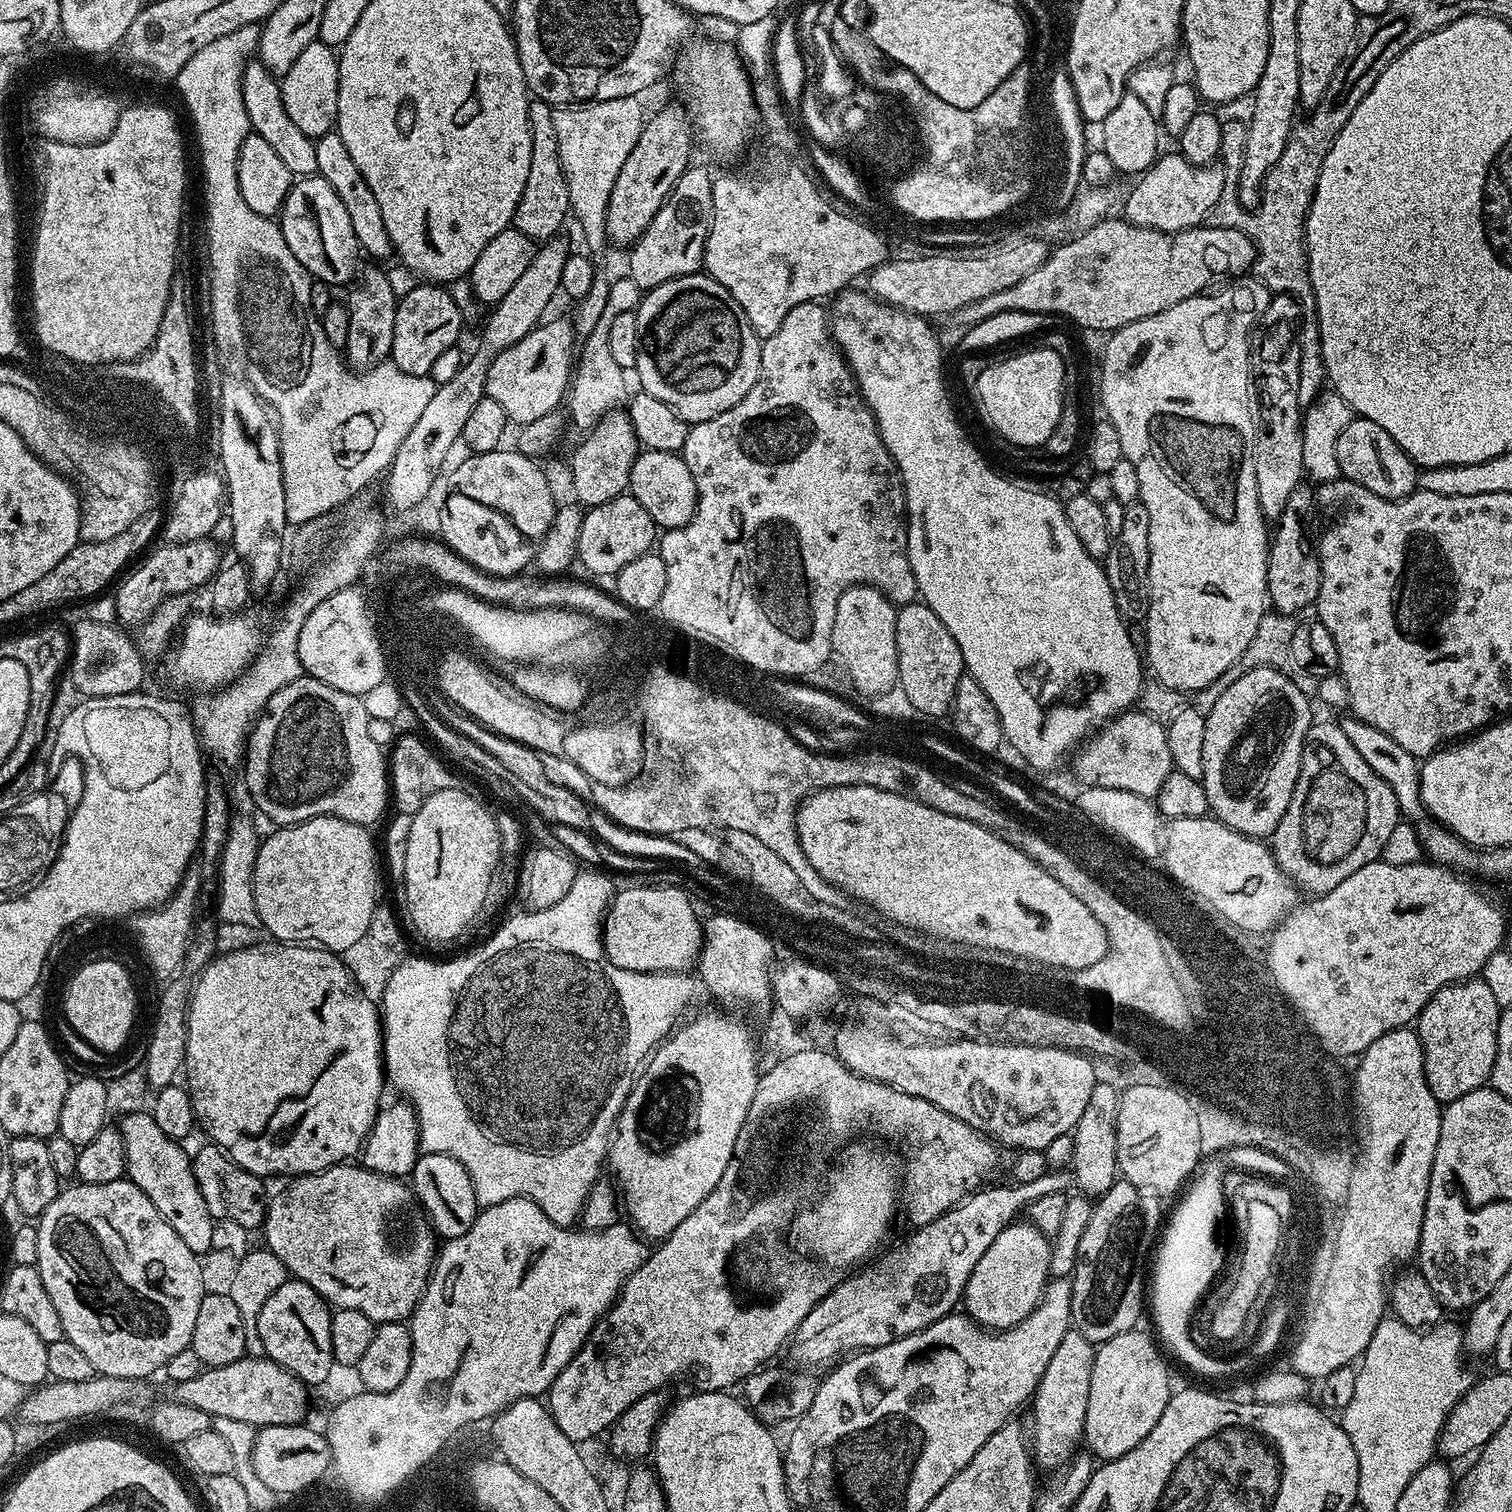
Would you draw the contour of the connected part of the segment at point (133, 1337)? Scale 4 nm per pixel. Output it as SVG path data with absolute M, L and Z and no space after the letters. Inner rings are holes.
M125 1178L106 1182L105 1184L73 1183L73 1188L65 1187L59 1191L44 1212L41 1212L36 1224L38 1234L38 1258L35 1266L42 1274L42 1286L46 1286L46 1294L50 1294L50 1302L58 1310L58 1318L62 1318L64 1339L74 1342L78 1350L86 1353L86 1358L96 1367L97 1373L114 1378L130 1378L143 1380L152 1378L156 1371L160 1372L176 1354L181 1354L192 1343L194 1322L198 1319L198 1306L202 1306L202 1298L206 1295L204 1288L204 1272L200 1269L201 1257L190 1250L182 1238L175 1233L174 1227L158 1212L150 1198L132 1182Z

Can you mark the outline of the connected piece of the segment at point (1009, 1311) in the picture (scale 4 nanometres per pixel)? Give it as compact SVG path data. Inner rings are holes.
M1023 1223L1008 1224L1006 1230L1002 1230L998 1234L998 1238L994 1238L990 1250L986 1250L986 1254L982 1254L982 1262L978 1262L978 1266L974 1266L974 1274L970 1274L970 1282L964 1291L962 1304L963 1307L968 1307L965 1308L967 1315L971 1316L977 1324L989 1330L1013 1328L1015 1324L1022 1322L1022 1318L1029 1316L1044 1299L1044 1289L1048 1286L1051 1273L1052 1241L1035 1224Z

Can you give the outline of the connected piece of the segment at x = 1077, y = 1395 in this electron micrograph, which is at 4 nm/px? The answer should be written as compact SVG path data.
M1069 1327L1066 1338L1062 1338L1062 1346L1054 1350L1054 1358L1050 1358L1050 1366L1046 1366L1046 1374L1042 1374L1040 1384L1030 1400L1030 1409L1032 1408L1030 1451L1037 1469L1045 1468L1046 1473L1055 1473L1063 1469L1072 1460L1077 1449L1081 1447L1086 1422L1086 1402L1090 1402L1090 1370L1094 1370L1095 1357L1096 1348L1093 1341L1088 1340L1079 1327Z

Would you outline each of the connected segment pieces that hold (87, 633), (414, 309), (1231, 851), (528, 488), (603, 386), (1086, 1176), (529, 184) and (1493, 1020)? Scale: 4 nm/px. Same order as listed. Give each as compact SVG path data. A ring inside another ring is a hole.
M82 616L70 630L72 637L72 659L68 672L72 674L72 682L75 688L84 698L113 696L114 694L128 693L130 691L139 691L143 687L144 663L146 658L141 651L141 647L122 630L118 630L113 623L95 621L94 619ZM104 650L116 664L130 664L130 684L113 684L109 676L101 674L100 671L90 668L90 662L98 662L104 656Z
M427 282L417 283L417 288L412 288L408 293L401 295L397 299L397 314L394 316L393 344L390 355L391 363L398 366L411 376L427 376L431 373L434 361L446 354L446 350L457 347L456 339L460 336L460 327L466 320L465 313L460 311L459 306L454 302L447 287Z
M1211 815L1169 819L1166 831L1162 836L1163 860L1163 871L1167 875L1184 880L1187 887L1197 887L1202 895L1207 896L1208 901L1216 904L1218 910L1232 916L1232 920L1241 920L1249 927L1268 928L1268 924L1272 924L1272 920L1277 920L1285 910L1293 907L1294 885L1284 875L1283 870L1276 865L1271 847L1263 839L1243 836L1230 830L1230 826L1226 826Z
M501 446L494 452L477 452L468 454L468 457L453 470L448 476L447 495L452 497L456 494L462 494L463 498L478 502L483 500L485 504L492 504L492 507L500 508L500 512L508 512L508 518L516 520L528 536L536 536L540 540L550 530L551 520L556 514L558 500L552 497L552 488L548 485L548 476L539 468L537 461L526 454L511 450L507 452L507 447Z
M615 303L606 306L606 310L602 313L595 323L594 330L586 337L583 337L584 349L579 349L578 359L574 364L574 375L570 380L570 393L566 402L572 414L572 420L578 427L583 430L590 430L599 424L609 412L617 407L616 404L620 399L623 401L624 396L624 376L626 369L618 366L618 362L614 362L614 357L610 351L610 326L614 322L618 308Z
M1098 1082L1094 1090L1090 1090L1090 1102L1086 1102L1086 1110L1082 1110L1082 1118L1078 1118L1071 1133L1074 1142L1074 1154L1070 1171L1074 1184L1083 1195L1099 1198L1118 1179L1116 1163L1116 1115L1120 1109L1120 1092L1112 1084Z
M535 98L528 101L528 117L530 118L530 174L526 178L526 190L522 190L522 198L516 207L516 213L511 222L511 227L517 228L522 234L526 234L531 240L543 242L553 239L556 232L564 224L564 219L569 219L570 194L566 186L566 174L562 170L562 158L558 146L558 134L554 130L553 105L545 100Z
M1473 978L1459 980L1456 984L1448 984L1442 990L1438 990L1416 1017L1414 1031L1420 1035L1424 1051L1426 1086L1430 1086L1430 1094L1434 1094L1434 1098L1439 1100L1441 1105L1462 1098L1462 1094L1470 1094L1470 1090L1483 1088L1491 1081L1498 1046L1498 1022L1501 1011L1502 1007L1494 1000L1493 991L1484 979Z

